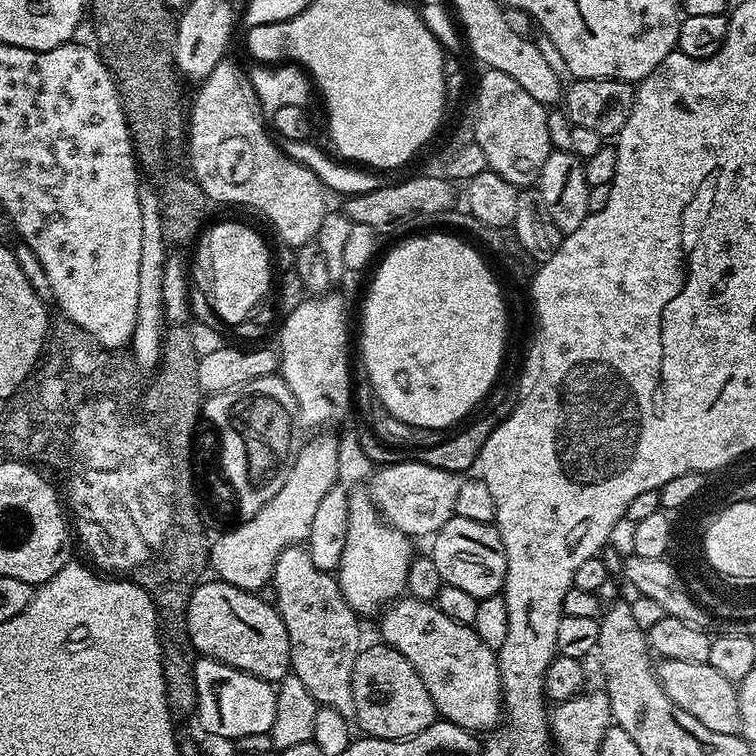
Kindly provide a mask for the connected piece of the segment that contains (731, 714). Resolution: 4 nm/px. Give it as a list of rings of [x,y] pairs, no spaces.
[[[661,659],[658,664],[658,675],[664,693],[675,704],[682,706],[686,714],[694,714],[702,726],[714,730],[717,734],[737,735],[741,731],[740,697],[738,688],[733,681],[722,678],[714,666],[702,662],[678,662],[677,660]]]

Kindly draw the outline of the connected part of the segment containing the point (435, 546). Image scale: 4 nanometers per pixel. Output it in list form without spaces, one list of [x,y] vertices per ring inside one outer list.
[[[454,514],[434,533],[430,543],[430,555],[434,566],[438,566],[438,574],[443,583],[458,586],[458,590],[466,590],[466,594],[470,594],[475,600],[485,600],[503,593],[506,550],[495,526],[470,522],[470,518]]]

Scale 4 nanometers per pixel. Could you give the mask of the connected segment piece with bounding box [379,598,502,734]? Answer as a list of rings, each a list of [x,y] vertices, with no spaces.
[[[411,598],[393,600],[383,609],[379,620],[379,639],[401,652],[406,662],[414,666],[443,719],[473,734],[480,733],[482,728],[491,729],[497,723],[502,712],[498,656],[478,638],[474,629],[446,618],[435,603]]]

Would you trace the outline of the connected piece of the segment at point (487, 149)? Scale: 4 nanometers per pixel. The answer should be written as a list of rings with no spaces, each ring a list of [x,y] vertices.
[[[493,68],[481,73],[474,106],[474,142],[482,146],[491,171],[506,178],[516,189],[527,189],[539,181],[542,166],[546,166],[546,158],[554,151],[547,126],[549,109],[530,98],[510,74]]]

